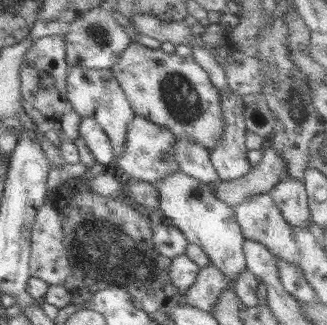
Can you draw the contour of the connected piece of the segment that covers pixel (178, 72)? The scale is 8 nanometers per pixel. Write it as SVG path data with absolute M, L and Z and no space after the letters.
M131 40L110 70L134 114L167 128L176 138L191 138L208 151L219 143L224 130L219 90L193 57L151 49Z

